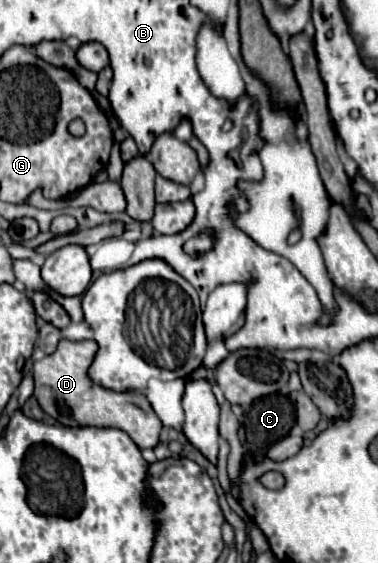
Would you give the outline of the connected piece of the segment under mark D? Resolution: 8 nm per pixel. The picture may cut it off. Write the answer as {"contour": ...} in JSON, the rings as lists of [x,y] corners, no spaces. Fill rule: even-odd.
{"contour":[[[60,339],[54,355],[46,355],[42,361],[34,361],[34,397],[50,417],[56,417],[66,427],[94,425],[94,427],[116,427],[126,431],[140,449],[152,449],[160,439],[162,423],[154,415],[144,393],[116,393],[94,385],[88,379],[88,365],[96,353],[94,341],[68,341]]]}

